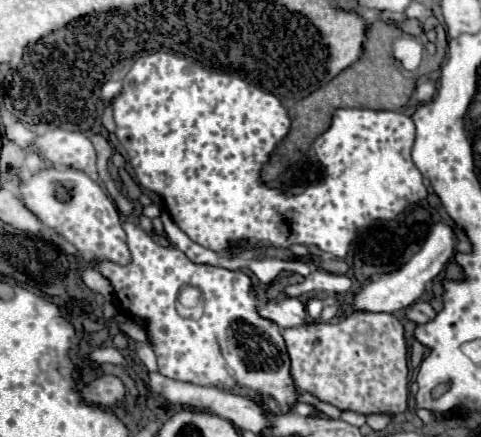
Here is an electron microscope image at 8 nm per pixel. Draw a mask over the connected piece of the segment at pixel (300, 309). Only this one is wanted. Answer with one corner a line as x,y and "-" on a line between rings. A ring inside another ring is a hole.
285,298
281,302
265,302
257,306
261,318
275,322
281,330
301,326
305,322
305,306
297,298

